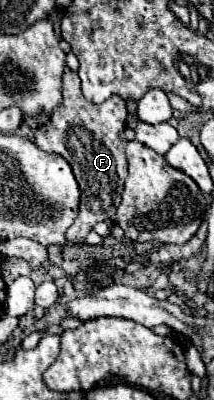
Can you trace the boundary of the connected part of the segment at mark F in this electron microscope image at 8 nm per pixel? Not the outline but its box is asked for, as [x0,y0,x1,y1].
[33,69,127,243]

